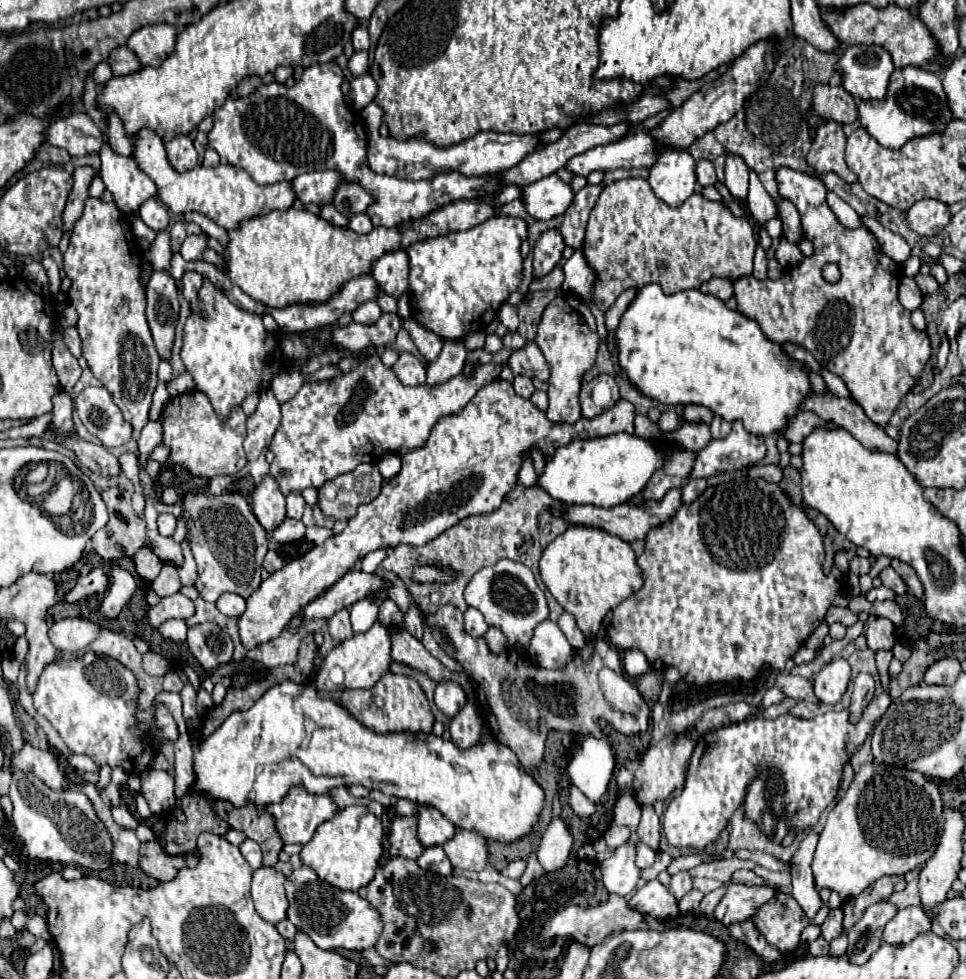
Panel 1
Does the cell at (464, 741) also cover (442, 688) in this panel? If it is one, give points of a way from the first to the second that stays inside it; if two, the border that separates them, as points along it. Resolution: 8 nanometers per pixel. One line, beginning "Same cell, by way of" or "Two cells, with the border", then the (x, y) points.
Two cells, with the border (448, 718), (455, 716), (460, 711), (460, 708), (464, 707), (464, 704), (466, 703), (466, 700), (468, 698)

